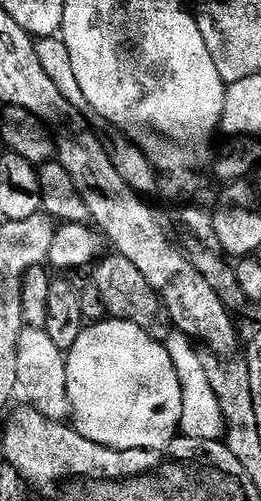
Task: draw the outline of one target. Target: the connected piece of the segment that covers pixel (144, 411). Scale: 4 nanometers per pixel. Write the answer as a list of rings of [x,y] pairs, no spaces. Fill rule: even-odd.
[[[117,319],[105,320],[98,321],[95,325],[92,325],[92,323],[87,324],[82,334],[76,339],[75,345],[66,353],[68,399],[70,400],[73,428],[77,429],[80,435],[84,435],[84,439],[88,439],[97,445],[106,445],[109,449],[163,449],[165,445],[170,444],[175,437],[179,436],[182,423],[184,399],[180,391],[180,379],[176,375],[176,367],[172,367],[172,359],[168,355],[165,344],[145,333],[136,323]]]

